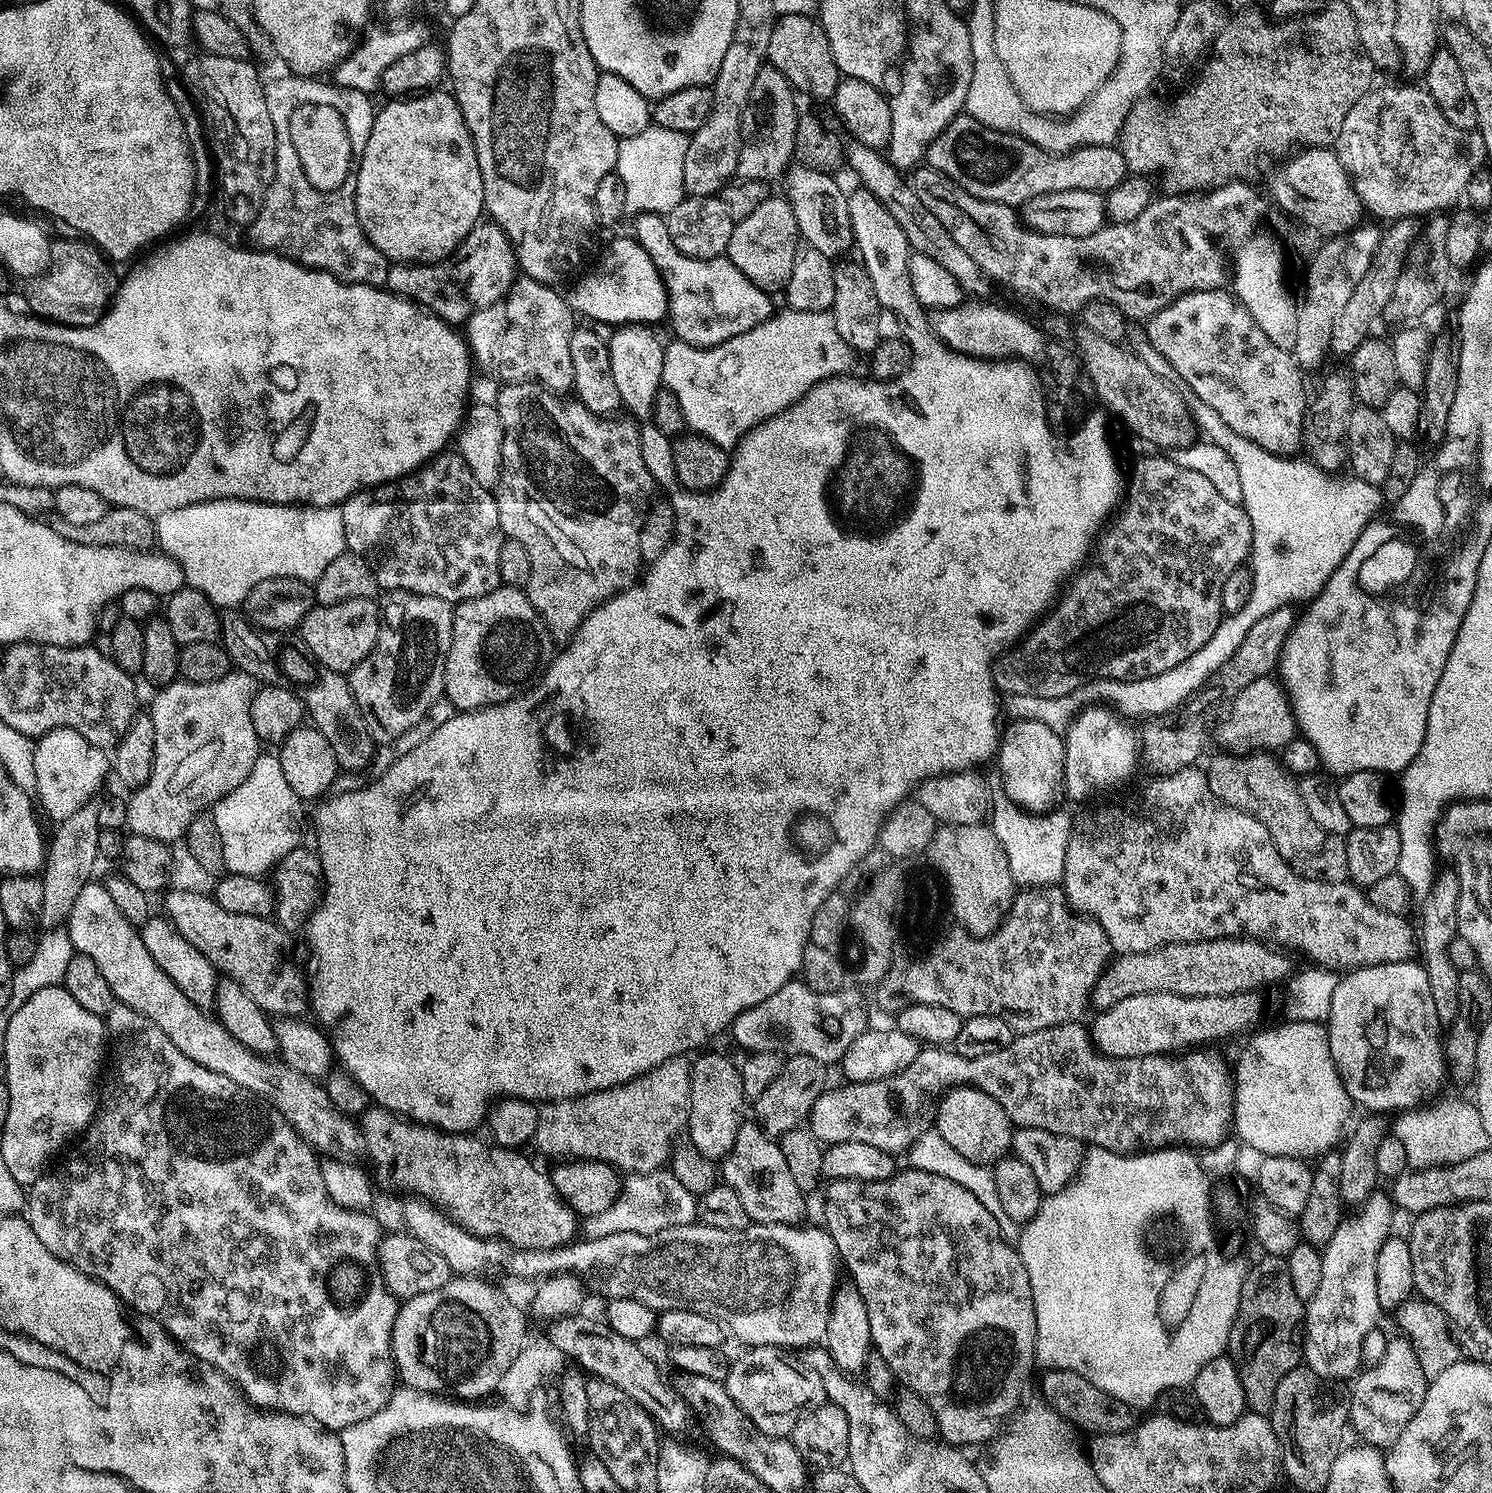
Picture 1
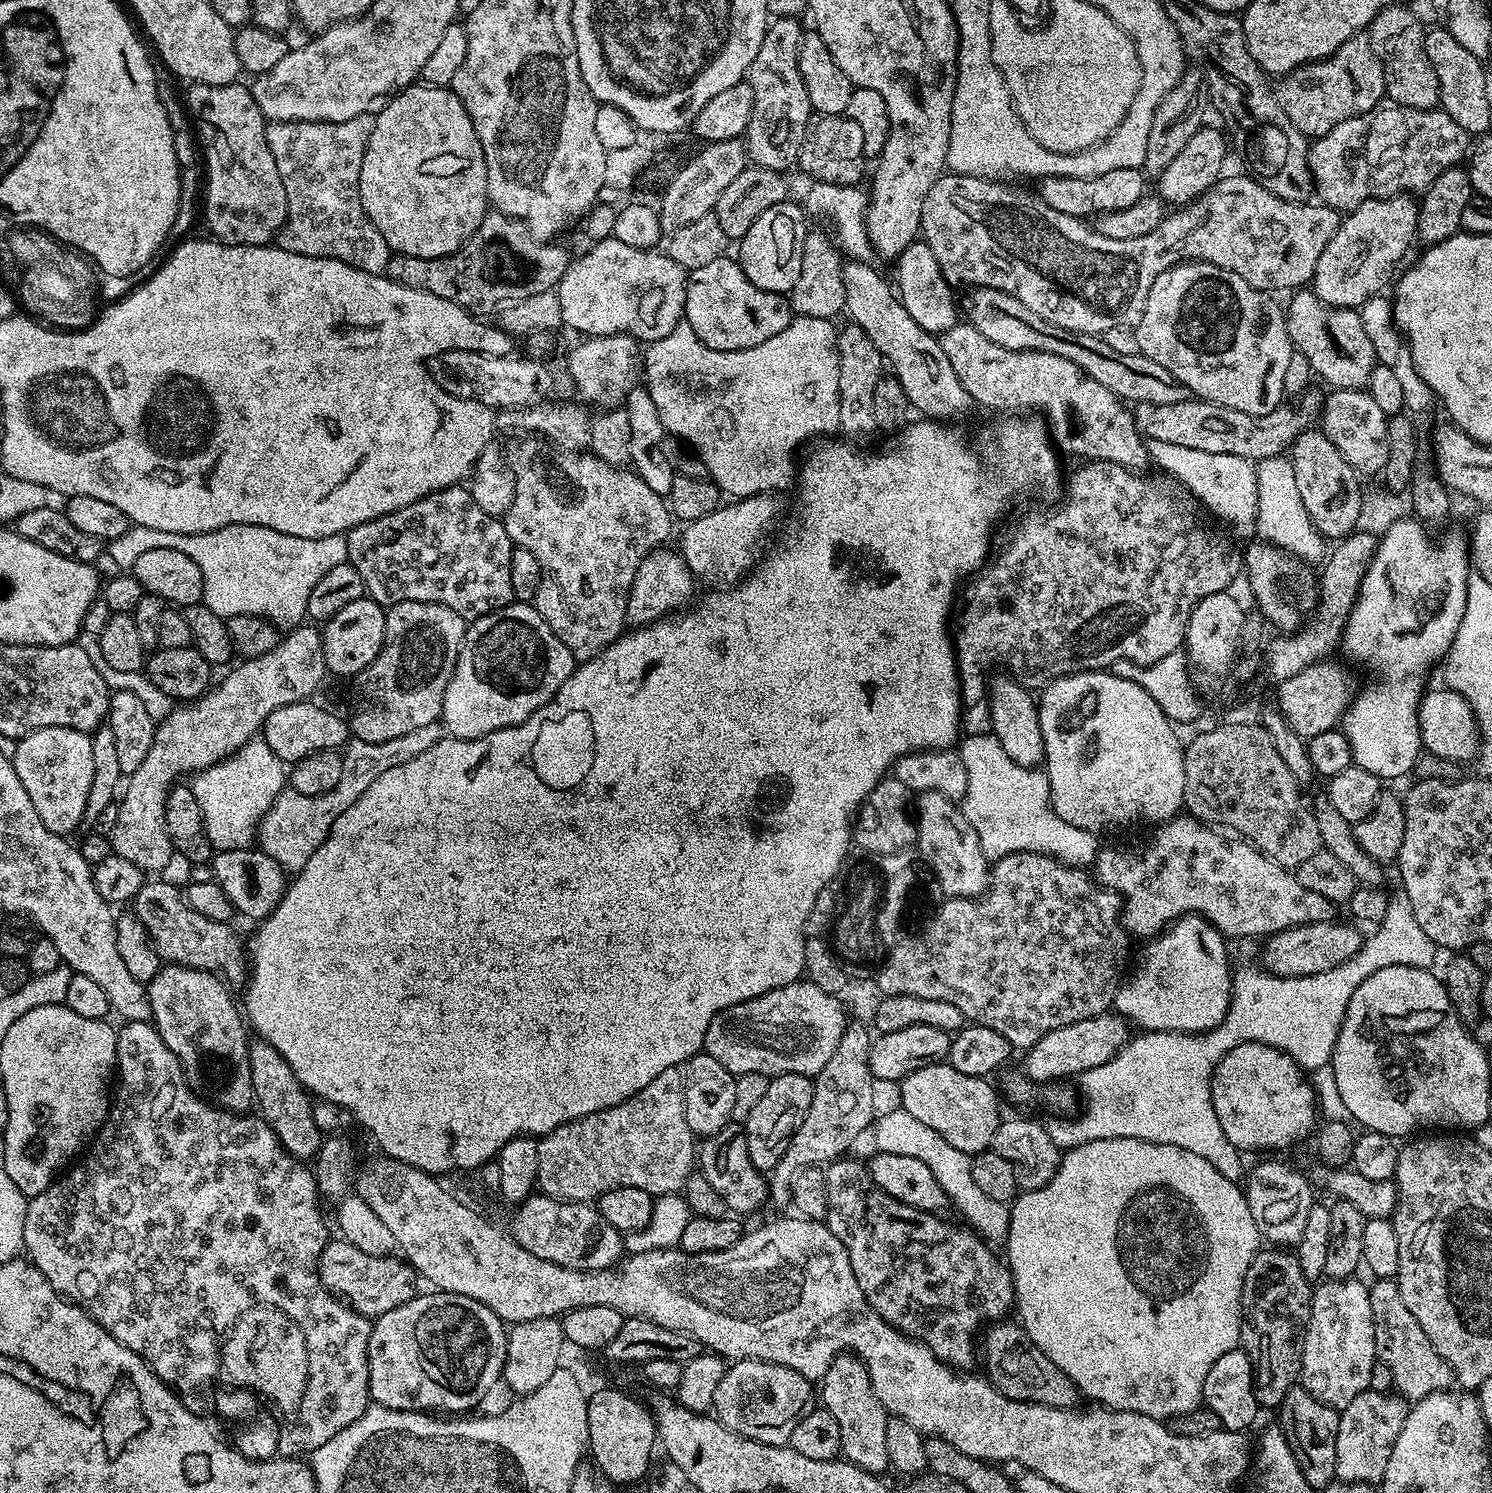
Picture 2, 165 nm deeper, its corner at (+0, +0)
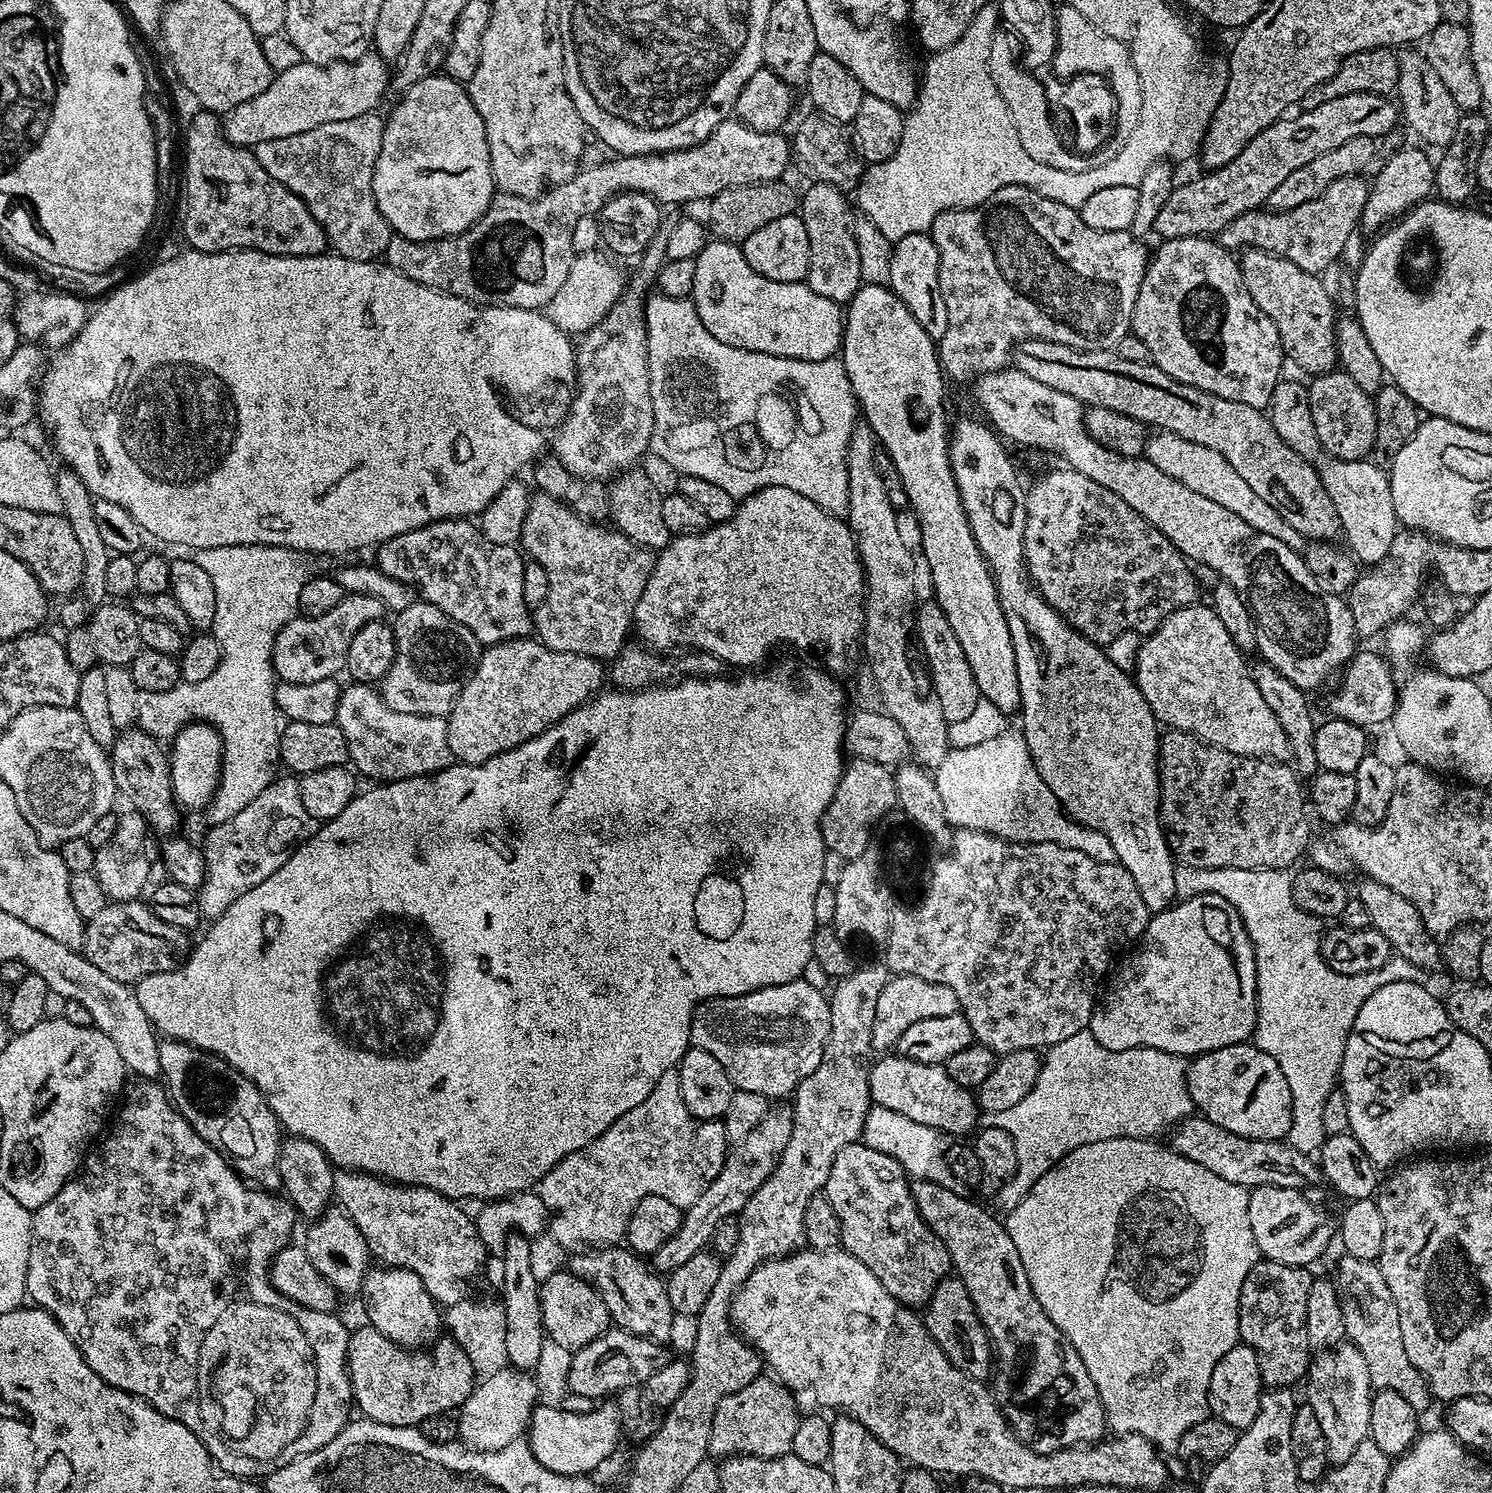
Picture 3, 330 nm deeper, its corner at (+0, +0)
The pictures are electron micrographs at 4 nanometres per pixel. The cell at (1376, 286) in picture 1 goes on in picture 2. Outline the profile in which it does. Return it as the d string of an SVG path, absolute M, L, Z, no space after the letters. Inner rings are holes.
M1307 390L1301 392L1296 401L1293 408L1281 406L1270 410L1270 414L1242 414L1242 410L1230 410L1230 406L1189 398L1170 404L1137 404L1134 415L1136 429L1145 441L1171 442L1173 446L1187 446L1190 450L1234 454L1243 460L1259 462L1284 456L1298 434L1317 423L1324 406L1324 396L1314 390Z

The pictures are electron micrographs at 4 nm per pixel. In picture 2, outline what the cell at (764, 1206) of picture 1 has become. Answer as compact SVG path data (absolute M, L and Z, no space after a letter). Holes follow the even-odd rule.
M739 1123L727 1124L715 1136L707 1137L698 1148L698 1168L714 1186L722 1202L726 1202L729 1213L756 1212L763 1204L769 1203L768 1182L765 1173L758 1171L754 1162L750 1162L750 1150L746 1146L745 1131Z

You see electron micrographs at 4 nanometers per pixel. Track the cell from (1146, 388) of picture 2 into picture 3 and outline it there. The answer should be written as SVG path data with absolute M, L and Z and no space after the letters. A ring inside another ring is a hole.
M1031 339L1019 341L1010 360L1018 370L1022 370L1022 374L1030 374L1030 378L1037 382L1054 386L1054 390L1062 390L1064 394L1078 398L1085 406L1106 406L1106 410L1118 410L1120 414L1143 421L1146 426L1152 427L1153 424L1153 429L1173 432L1198 446L1206 446L1222 454L1226 462L1230 462L1230 466L1238 470L1239 476L1246 481L1246 486L1250 486L1250 490L1254 490L1254 494L1258 494L1262 502L1270 502L1270 506L1274 506L1274 510L1278 510L1278 514L1282 514L1282 518L1286 518L1286 522L1290 522L1290 526L1294 526L1294 530L1298 530L1305 541L1332 542L1337 539L1336 535L1341 535L1341 524L1334 502L1330 500L1314 466L1302 458L1301 454L1296 454L1278 436L1269 417L1261 409L1246 406L1242 402L1230 402L1206 390L1198 390L1198 386L1178 382L1151 362L1126 362L1126 358L1119 356L1115 350L1071 348L1058 342Z

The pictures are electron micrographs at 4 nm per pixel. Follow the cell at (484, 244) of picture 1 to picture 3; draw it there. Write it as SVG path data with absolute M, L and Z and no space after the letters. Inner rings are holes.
M726 118L719 126L701 144L695 144L690 148L682 150L674 150L673 152L651 152L645 156L622 156L613 155L606 159L600 166L593 169L585 168L571 176L564 184L558 184L543 192L540 196L515 196L509 192L497 191L492 197L488 211L485 212L483 218L478 222L474 222L474 226L470 226L462 234L457 236L447 236L446 238L438 238L437 240L411 240L410 238L402 238L398 235L392 235L390 242L386 246L382 257L383 263L393 268L398 274L402 274L406 278L410 278L414 282L418 282L427 288L433 288L435 292L445 292L451 296L457 296L463 300L468 300L472 304L497 304L503 308L530 308L533 310L543 309L550 302L550 298L554 298L554 294L558 294L558 289L562 286L562 282L566 282L566 274L570 274L570 266L575 260L578 253L574 251L574 226L578 222L578 218L586 218L587 216L596 216L602 206L606 206L606 202L610 198L614 198L623 192L637 192L638 194L646 194L651 200L656 201L661 206L667 204L688 204L691 200L701 200L707 202L713 196L718 195L722 190L733 188L734 186L742 186L743 184L765 184L771 180L781 179L785 174L784 171L790 168L792 160L792 149L790 140L787 135L780 132L759 132L750 126L746 126L742 121L735 118Z

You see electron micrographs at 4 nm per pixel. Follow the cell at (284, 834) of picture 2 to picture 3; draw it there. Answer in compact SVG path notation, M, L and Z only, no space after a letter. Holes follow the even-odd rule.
M295 779L272 781L246 810L234 814L230 822L211 825L202 843L204 853L203 886L198 890L197 903L201 915L213 920L237 901L247 890L260 885L290 858L300 844L305 844L314 831L314 821L302 806L300 786Z

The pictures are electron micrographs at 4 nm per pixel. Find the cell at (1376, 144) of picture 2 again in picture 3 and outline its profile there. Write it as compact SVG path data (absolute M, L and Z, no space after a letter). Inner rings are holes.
M1363 136L1362 138L1350 138L1350 142L1345 142L1338 146L1338 150L1329 150L1326 154L1318 154L1314 162L1306 162L1299 170L1294 170L1294 174L1288 175L1279 186L1274 189L1274 194L1270 194L1267 207L1277 212L1285 212L1291 208L1302 206L1302 202L1310 202L1318 198L1326 190L1330 182L1334 182L1343 176L1363 176L1371 177L1384 165L1386 151L1384 152L1383 136Z

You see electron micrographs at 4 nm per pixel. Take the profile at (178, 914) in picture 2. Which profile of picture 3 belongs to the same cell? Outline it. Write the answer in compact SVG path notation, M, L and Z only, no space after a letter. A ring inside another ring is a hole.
M139 899L135 900L122 900L119 902L105 903L102 910L98 910L98 914L94 914L92 920L87 921L84 930L84 943L82 945L82 954L90 962L94 962L94 966L98 966L98 970L103 970L104 973L110 974L110 978L114 978L118 982L127 984L129 986L135 985L137 980L140 980L144 976L149 976L155 972L168 972L171 968L177 967L189 955L190 952L190 940L188 944L189 933L183 928L178 926L170 926L170 922L162 922L162 918L158 918L158 914L154 914L151 907L147 903L141 902Z

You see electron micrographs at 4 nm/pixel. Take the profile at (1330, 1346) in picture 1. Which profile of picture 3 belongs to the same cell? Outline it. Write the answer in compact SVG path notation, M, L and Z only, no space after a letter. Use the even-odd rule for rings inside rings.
M1341 1342L1331 1350L1325 1350L1309 1363L1306 1385L1308 1384L1308 1396L1306 1402L1318 1414L1318 1422L1322 1426L1322 1434L1326 1434L1326 1446L1328 1447L1328 1459L1333 1465L1346 1462L1358 1450L1363 1440L1369 1439L1368 1427L1370 1426L1370 1402L1374 1391L1370 1382L1370 1370L1366 1366L1366 1358L1350 1342Z

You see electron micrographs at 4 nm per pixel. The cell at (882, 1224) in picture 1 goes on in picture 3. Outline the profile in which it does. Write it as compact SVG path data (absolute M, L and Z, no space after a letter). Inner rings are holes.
M862 1142L842 1146L834 1158L834 1166L830 1166L830 1178L823 1195L827 1196L830 1206L834 1206L834 1214L838 1214L838 1222L842 1226L840 1242L843 1251L865 1264L870 1274L874 1274L874 1278L878 1278L878 1282L882 1282L882 1286L886 1286L889 1294L900 1304L913 1310L923 1309L936 1287L949 1279L953 1266L946 1246L918 1214L904 1167L894 1162L890 1154L882 1154L882 1150L870 1150L870 1146Z

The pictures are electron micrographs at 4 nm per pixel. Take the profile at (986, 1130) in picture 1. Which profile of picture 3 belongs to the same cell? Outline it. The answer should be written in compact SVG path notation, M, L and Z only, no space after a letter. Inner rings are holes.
M895 1054L881 1055L870 1070L870 1094L873 1104L886 1106L886 1110L894 1110L897 1114L906 1114L906 1118L922 1122L922 1126L934 1126L952 1138L967 1137L964 1135L977 1127L975 1095L958 1086L958 1082L946 1074L942 1064L923 1064Z

